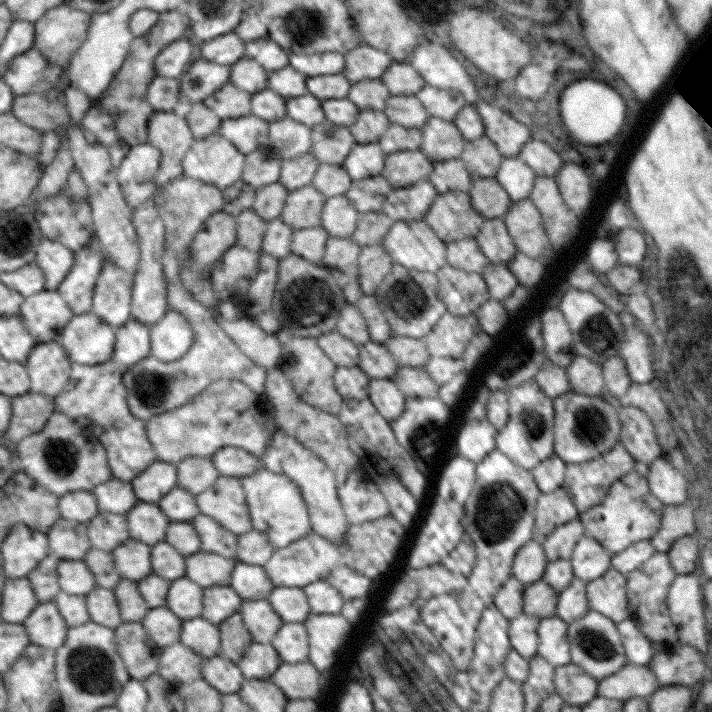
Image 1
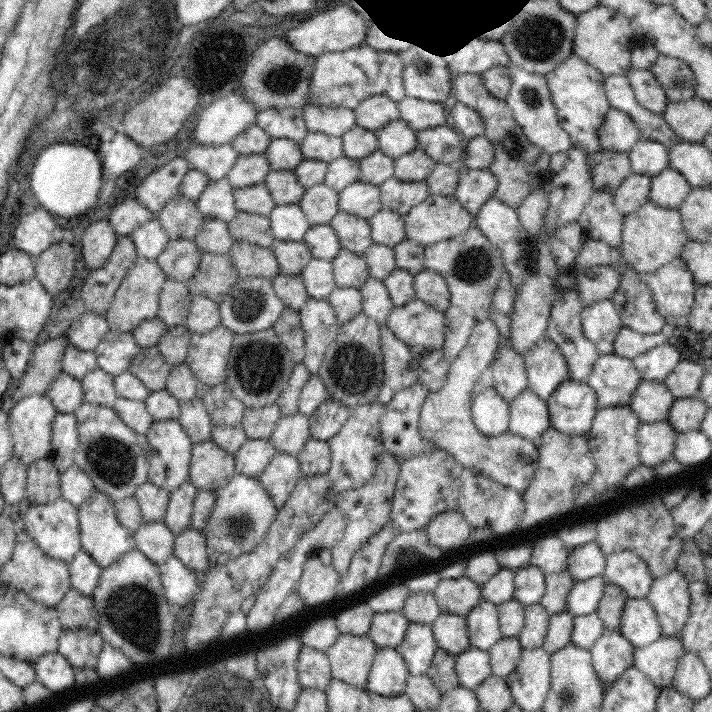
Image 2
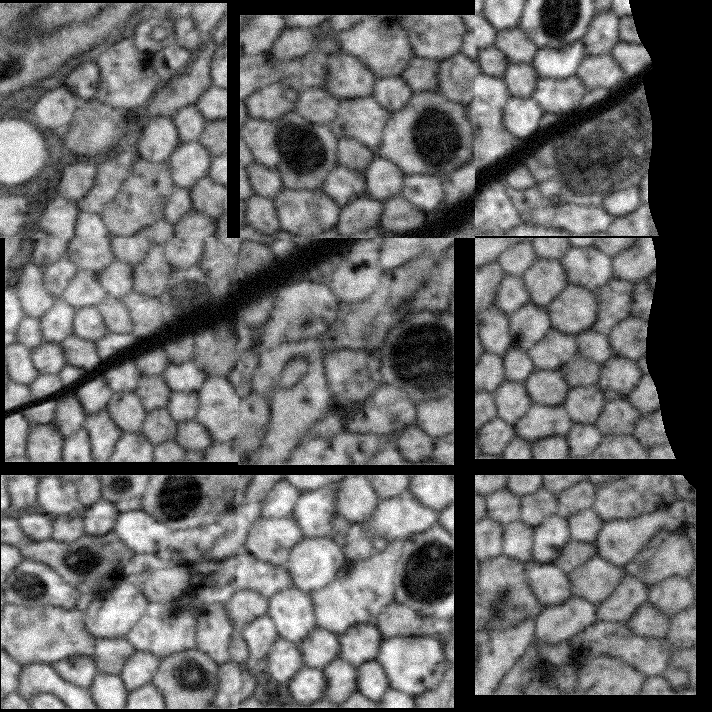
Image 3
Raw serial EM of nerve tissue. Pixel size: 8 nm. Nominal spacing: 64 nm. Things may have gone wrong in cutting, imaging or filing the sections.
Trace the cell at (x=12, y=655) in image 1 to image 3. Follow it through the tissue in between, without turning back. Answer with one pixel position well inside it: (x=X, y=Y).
(x=630, y=592)

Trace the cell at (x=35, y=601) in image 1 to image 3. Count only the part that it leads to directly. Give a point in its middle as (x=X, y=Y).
(x=596, y=578)

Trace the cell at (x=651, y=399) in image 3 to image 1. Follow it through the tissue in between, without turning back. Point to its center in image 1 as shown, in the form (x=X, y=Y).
(x=204, y=701)

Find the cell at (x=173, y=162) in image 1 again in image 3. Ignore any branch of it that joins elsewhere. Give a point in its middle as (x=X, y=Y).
(x=100, y=518)

